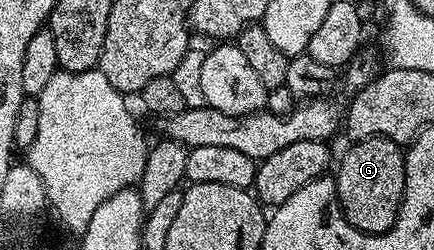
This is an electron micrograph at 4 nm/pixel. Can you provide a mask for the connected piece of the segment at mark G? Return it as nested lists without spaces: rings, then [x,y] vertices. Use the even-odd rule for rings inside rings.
[[[385,137],[364,138],[351,144],[338,172],[335,191],[343,215],[351,227],[363,234],[383,234],[395,226],[403,206],[405,186],[404,149],[400,143]]]

